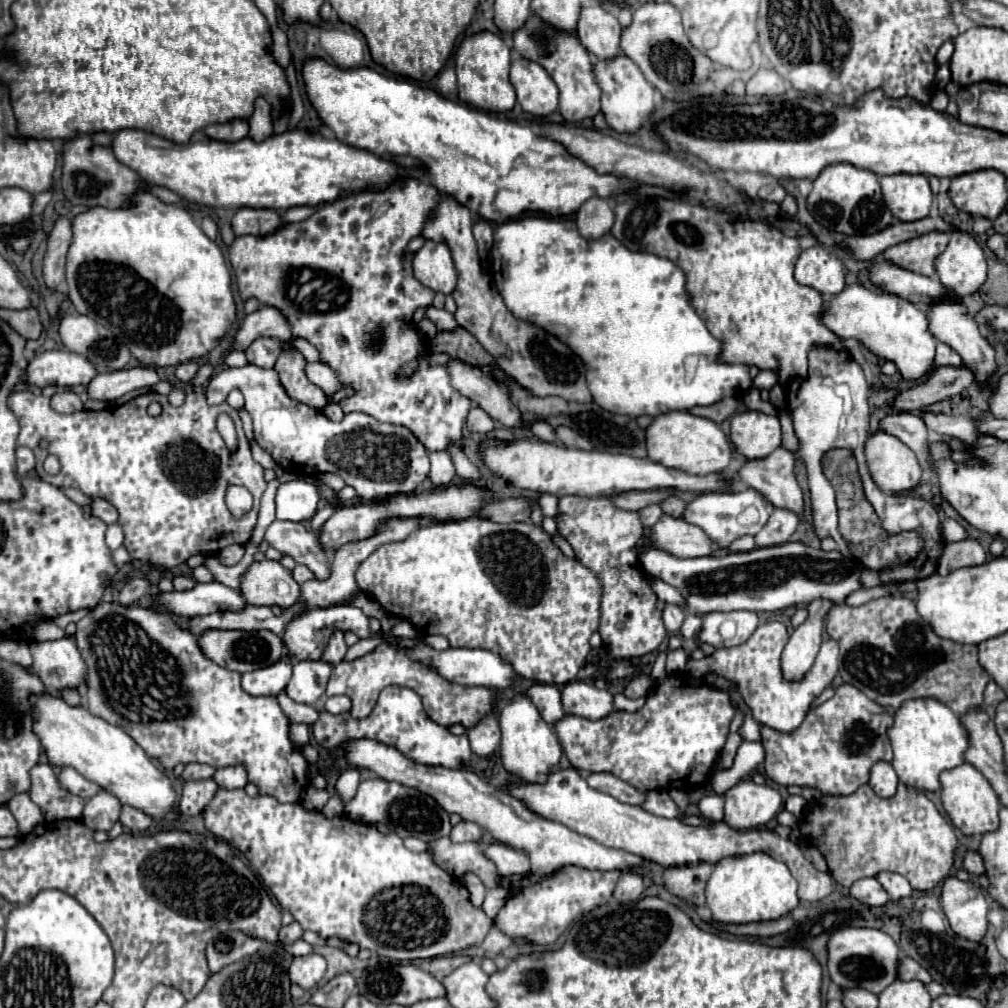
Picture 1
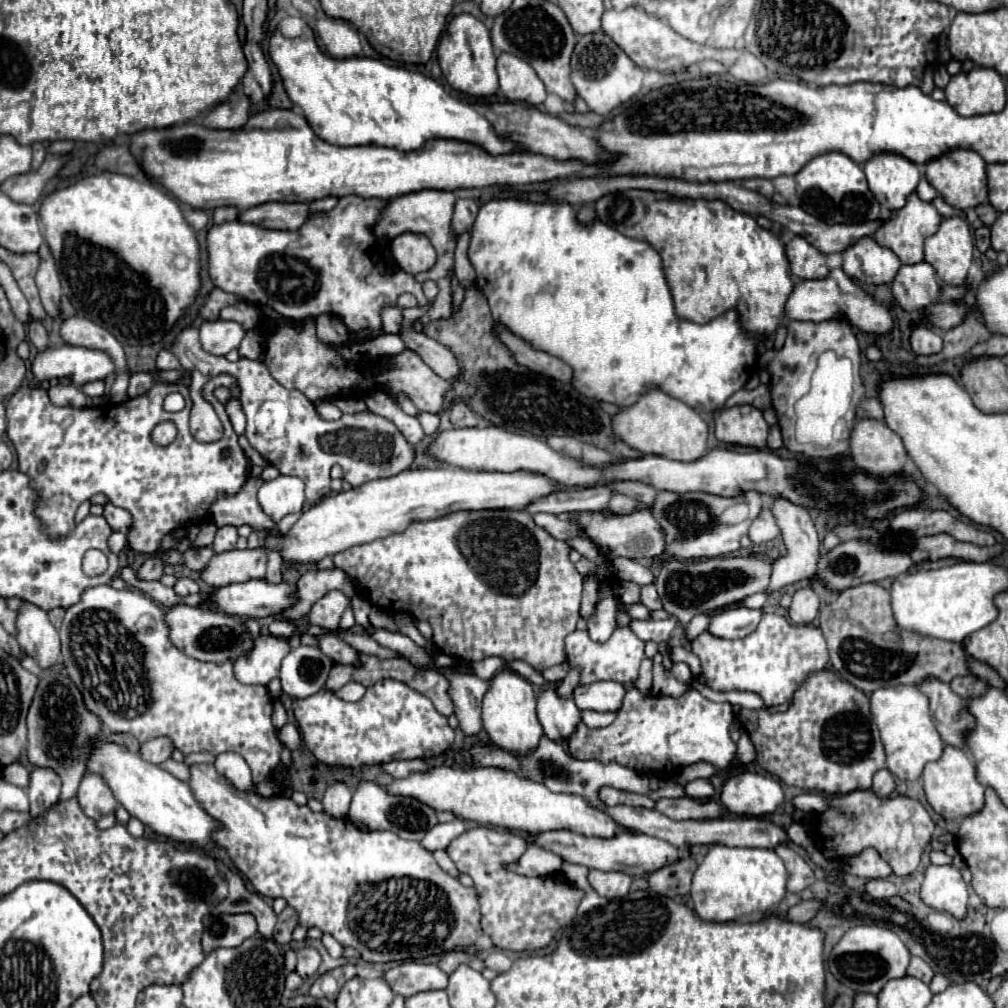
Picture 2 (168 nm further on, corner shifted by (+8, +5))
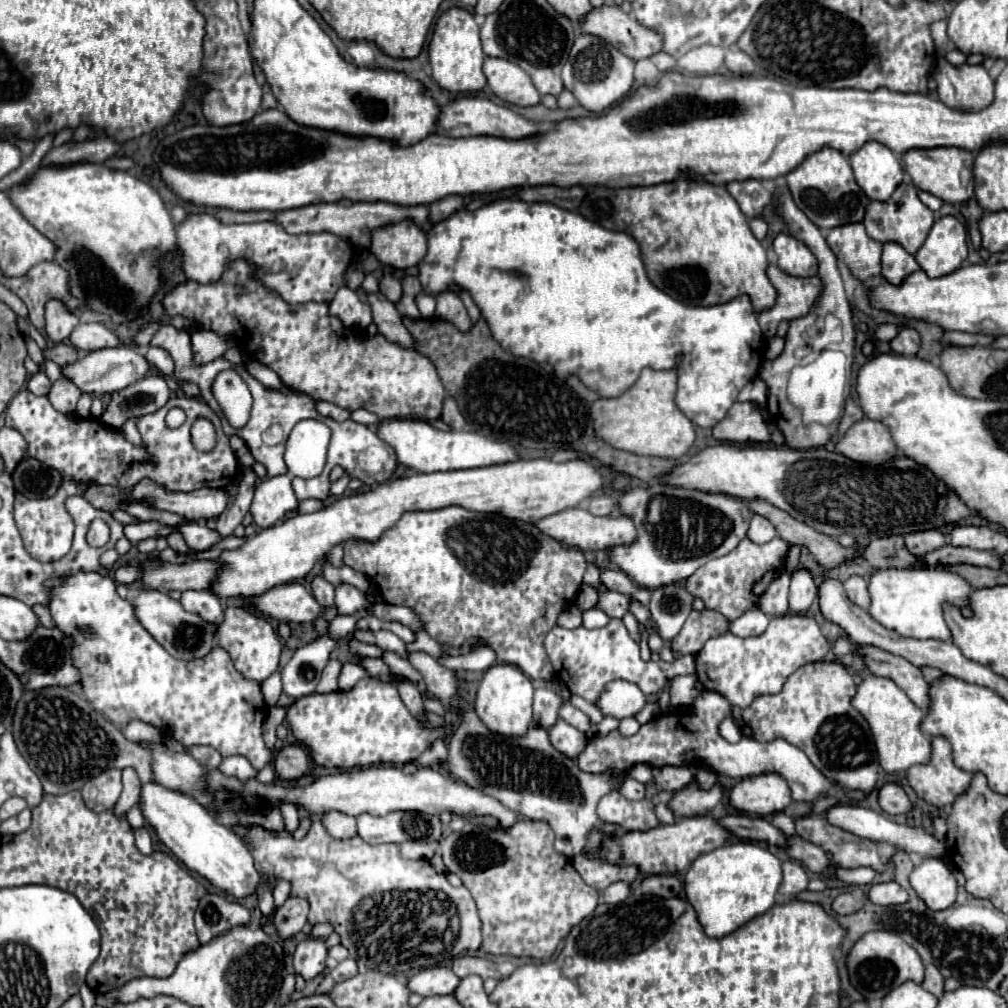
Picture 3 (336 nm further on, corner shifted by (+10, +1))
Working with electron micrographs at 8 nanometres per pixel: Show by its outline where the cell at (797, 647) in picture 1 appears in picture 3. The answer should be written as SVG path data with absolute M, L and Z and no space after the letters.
M797 571L791 575L789 609L793 613L805 613L817 597L817 583L809 571Z

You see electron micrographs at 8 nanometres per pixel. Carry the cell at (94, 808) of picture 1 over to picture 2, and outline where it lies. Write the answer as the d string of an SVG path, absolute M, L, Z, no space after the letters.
M87 773L83 777L77 799L81 803L83 813L95 821L117 809L117 801L115 801L107 781L99 773Z

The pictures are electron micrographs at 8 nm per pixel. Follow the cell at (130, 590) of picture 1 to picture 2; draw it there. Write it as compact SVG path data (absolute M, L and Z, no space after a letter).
M153 555L153 557L149 557L149 559L141 565L141 569L137 571L137 577L139 577L139 579L149 579L149 581L161 579L163 569L165 569L165 561L163 561L159 555Z

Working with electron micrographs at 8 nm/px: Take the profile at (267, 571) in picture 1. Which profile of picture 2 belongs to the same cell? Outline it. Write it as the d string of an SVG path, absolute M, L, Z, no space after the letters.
M231 549L225 553L215 553L213 561L199 571L199 577L219 589L231 583L241 583L249 579L259 579L265 577L265 565L267 565L267 555L265 551L259 549Z

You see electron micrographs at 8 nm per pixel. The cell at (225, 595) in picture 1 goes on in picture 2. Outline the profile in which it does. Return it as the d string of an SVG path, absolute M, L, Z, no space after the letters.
M249 579L245 583L233 583L215 591L211 601L227 615L239 617L279 617L285 609L297 603L297 587L281 581L269 583L267 579Z

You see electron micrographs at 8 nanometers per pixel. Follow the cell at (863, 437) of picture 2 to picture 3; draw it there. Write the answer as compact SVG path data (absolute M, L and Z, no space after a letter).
M871 419L857 421L837 443L837 451L867 465L883 465L897 455L897 447L889 429Z

